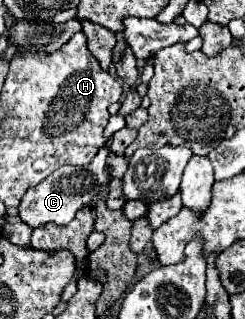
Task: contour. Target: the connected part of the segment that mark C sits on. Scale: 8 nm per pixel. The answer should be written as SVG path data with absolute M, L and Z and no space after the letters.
M105 147L97 153L97 157L89 165L61 167L61 169L53 171L47 179L43 179L37 187L29 189L19 203L21 221L27 223L29 227L41 227L45 223L55 223L55 225L69 223L81 207L87 207L91 201L97 199L97 193L101 193L101 189L105 189L105 185L109 181L109 171L107 171L109 153L111 151Z

